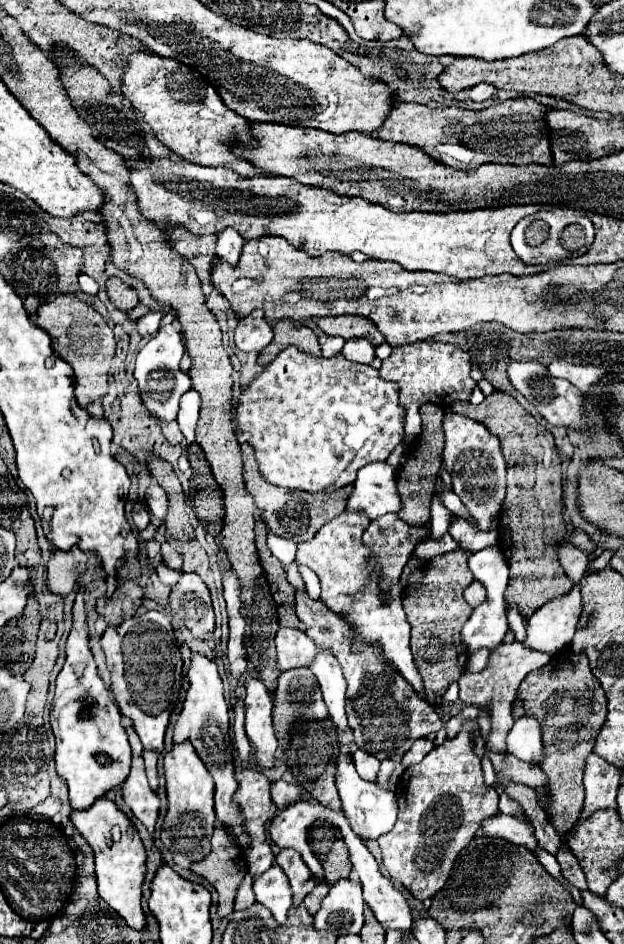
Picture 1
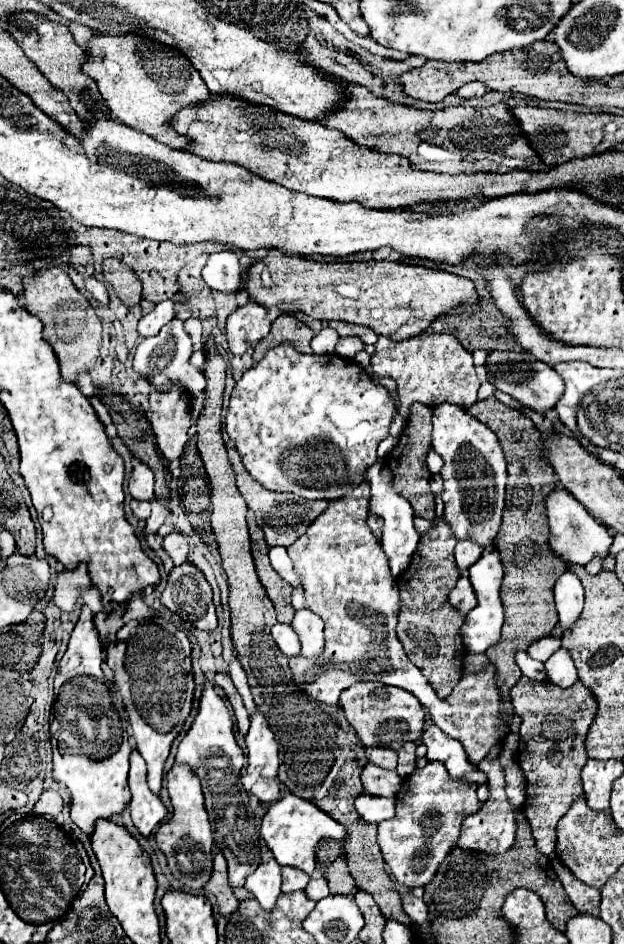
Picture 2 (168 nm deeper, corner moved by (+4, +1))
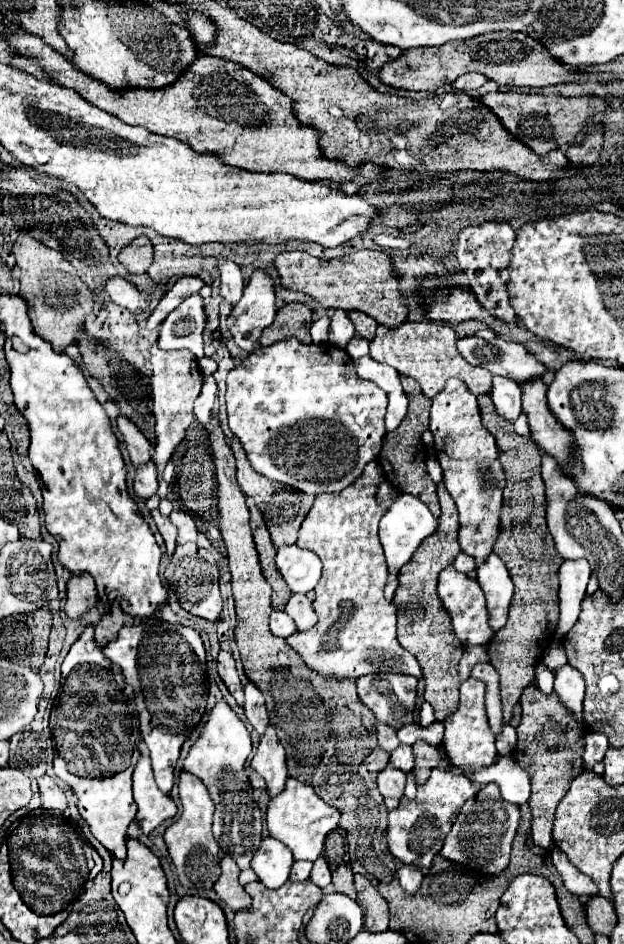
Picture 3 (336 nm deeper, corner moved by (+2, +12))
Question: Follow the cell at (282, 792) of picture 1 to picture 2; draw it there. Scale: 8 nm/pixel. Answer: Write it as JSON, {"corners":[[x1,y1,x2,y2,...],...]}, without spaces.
{"corners":[[258,780,252,786,252,794,262,802,262,804,272,804,280,798,280,788,276,780]]}

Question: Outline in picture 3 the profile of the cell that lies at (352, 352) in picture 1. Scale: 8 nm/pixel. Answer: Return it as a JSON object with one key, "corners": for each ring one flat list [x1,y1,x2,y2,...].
{"corners":[[342,309,334,311,332,323,330,323,330,343,344,349,354,335,356,335,356,331,354,331,354,325,348,319,346,311,342,311]]}

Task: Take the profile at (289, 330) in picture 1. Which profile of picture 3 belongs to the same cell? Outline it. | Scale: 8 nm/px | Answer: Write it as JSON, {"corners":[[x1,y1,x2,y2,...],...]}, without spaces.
{"corners":[[286,303,278,309,274,323,262,331,260,345,272,345,288,337,296,337,308,345,312,343,310,325,312,325,312,311,304,303]]}

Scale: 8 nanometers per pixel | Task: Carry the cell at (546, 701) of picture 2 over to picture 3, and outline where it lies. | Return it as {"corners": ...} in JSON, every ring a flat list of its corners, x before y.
{"corners":[[534,683,522,691,520,697,522,705,522,721,516,729,518,743,512,751,512,757,530,773,532,781,532,795,530,795,530,809,532,809,532,839,536,845,544,849,552,849,552,823,554,823,554,811,558,807,558,801,566,795,566,789,570,789,570,781,578,777,578,773,584,771,582,753,584,753,584,727,574,721,574,715,570,715,566,705,554,697,554,691,550,695,544,695]]}

